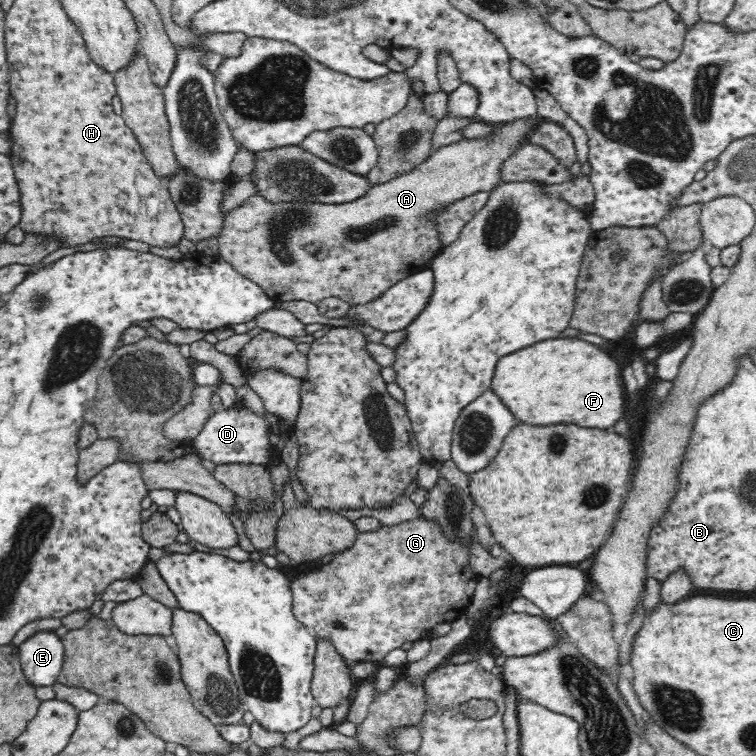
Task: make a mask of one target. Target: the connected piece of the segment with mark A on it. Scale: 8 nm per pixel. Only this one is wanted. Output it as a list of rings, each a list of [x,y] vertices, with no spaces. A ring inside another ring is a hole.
[[[534,116],[534,118],[522,118],[520,120],[498,124],[498,134],[496,134],[494,138],[486,138],[486,140],[470,140],[465,138],[464,140],[460,140],[460,142],[442,146],[436,149],[432,156],[428,157],[428,160],[424,160],[420,166],[414,168],[412,172],[398,176],[398,178],[390,180],[388,183],[371,187],[370,190],[368,190],[368,194],[364,194],[362,198],[358,198],[353,202],[345,204],[306,202],[274,204],[266,201],[266,199],[259,195],[252,196],[248,198],[242,206],[230,210],[228,215],[224,217],[224,223],[222,223],[222,228],[218,234],[219,255],[230,264],[236,272],[239,272],[244,278],[255,282],[260,288],[263,288],[263,291],[273,301],[306,300],[315,305],[317,305],[320,300],[330,297],[341,298],[350,305],[364,304],[368,301],[373,301],[377,296],[386,292],[393,284],[416,274],[416,272],[422,272],[427,269],[426,266],[428,266],[428,262],[432,261],[436,256],[439,256],[444,248],[440,231],[438,231],[439,215],[442,215],[447,209],[450,209],[454,203],[458,203],[460,200],[465,200],[480,192],[492,193],[496,188],[499,188],[502,184],[501,177],[499,176],[501,164],[510,155],[514,154],[513,148],[520,141],[525,142],[527,134],[536,125],[542,122],[544,122],[544,119],[536,116]]]

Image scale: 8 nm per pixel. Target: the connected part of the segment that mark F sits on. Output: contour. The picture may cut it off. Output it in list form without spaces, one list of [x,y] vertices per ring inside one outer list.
[[[578,337],[552,338],[500,358],[492,391],[528,424],[574,422],[586,428],[610,428],[624,416],[620,364],[596,344]]]

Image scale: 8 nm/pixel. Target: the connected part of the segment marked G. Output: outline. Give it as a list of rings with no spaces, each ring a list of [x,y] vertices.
[[[414,519],[393,526],[383,526],[377,531],[360,532],[354,546],[320,569],[290,580],[292,587],[292,610],[308,632],[318,639],[332,642],[343,660],[352,667],[354,662],[383,661],[393,648],[404,642],[428,638],[440,622],[452,622],[464,616],[474,594],[479,576],[469,568],[466,546],[450,542],[435,522]]]

